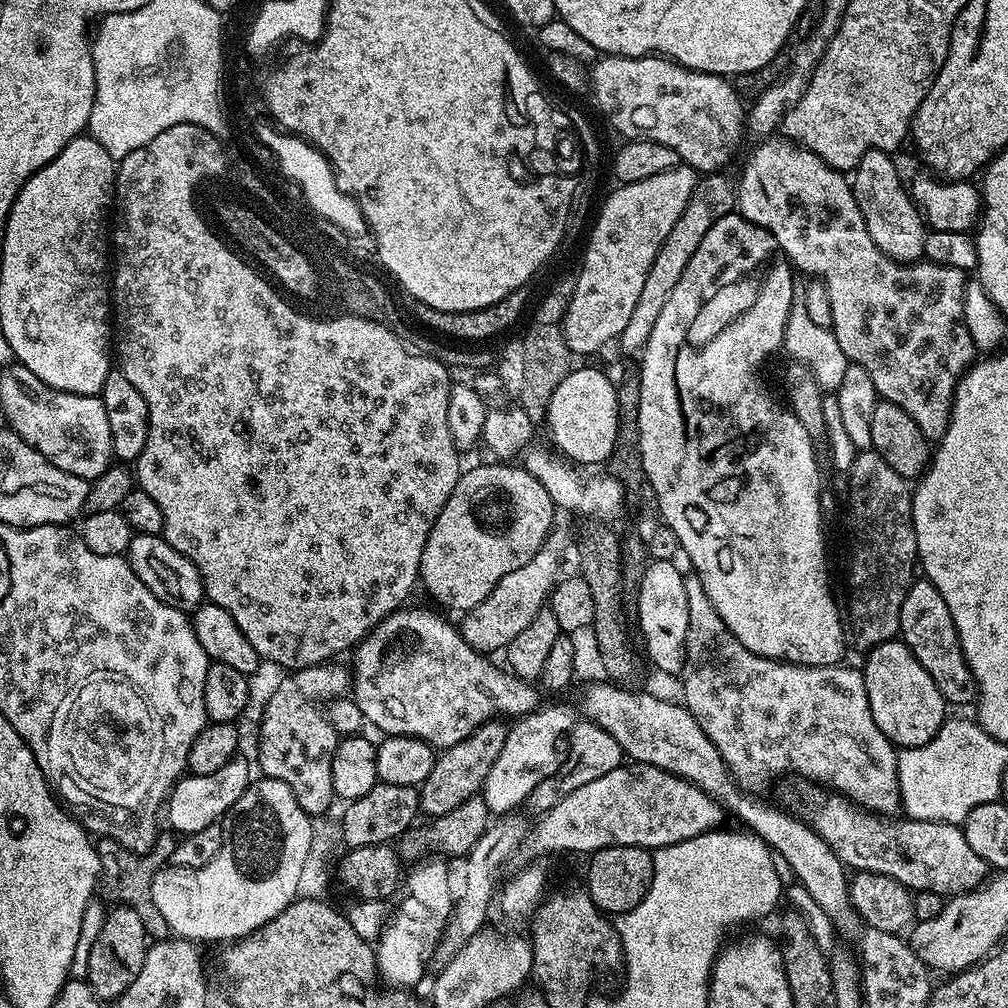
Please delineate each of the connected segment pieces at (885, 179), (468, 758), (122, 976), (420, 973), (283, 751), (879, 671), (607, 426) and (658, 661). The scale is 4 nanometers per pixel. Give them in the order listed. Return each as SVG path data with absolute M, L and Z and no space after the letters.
M882 150L862 154L850 176L852 193L862 210L866 230L874 238L874 246L899 264L915 264L923 257L926 225L919 209L910 199L909 189L900 181L893 157Z
M503 719L487 720L478 730L474 730L462 742L443 749L435 757L433 769L418 788L420 794L420 812L435 818L442 814L450 814L462 802L477 795L484 787L486 774L490 774L490 766L494 766L498 754L502 754L502 745L506 742L509 725Z
M116 906L109 911L102 922L102 930L98 930L98 938L94 938L94 946L90 946L87 981L102 1002L116 1000L137 977L142 969L150 945L150 937L142 926L142 918L134 914L127 906Z
M439 857L426 858L415 863L409 874L407 871L405 885L408 890L406 896L401 900L398 908L394 908L389 922L384 928L382 935L376 941L374 951L376 954L376 969L379 979L396 990L410 990L427 973L428 965L431 963L433 954L444 934L448 920L452 915L454 907L454 888L450 884L450 872L446 866L447 861Z
M325 662L315 664L313 668L297 668L289 671L285 680L280 680L276 684L276 689L268 696L268 701L264 704L264 717L260 720L260 745L256 748L256 760L260 763L260 768L265 777L278 782L286 782L302 810L308 816L319 818L336 796L334 790L334 754L338 743L338 733L336 727L328 720L327 715L316 705L316 700L331 701L333 698L340 698L349 691L350 672L344 668L340 662Z
M887 640L867 653L868 661L862 664L866 694L870 702L870 714L878 722L878 730L886 734L897 749L926 746L934 734L944 725L946 705L942 694L936 692L934 678L920 668L920 663L912 659L903 643Z
M573 367L566 378L554 390L554 398L550 398L546 425L548 424L548 436L552 439L551 447L563 459L577 466L600 466L611 458L612 451L618 438L618 422L620 411L618 410L618 398L616 397L617 385L600 368Z
M653 559L643 569L638 591L635 593L636 610L635 619L640 619L640 632L644 635L644 648L648 651L648 660L660 672L683 673L686 660L686 626L690 622L690 609L686 606L686 586L684 585L685 573L675 568L671 560Z

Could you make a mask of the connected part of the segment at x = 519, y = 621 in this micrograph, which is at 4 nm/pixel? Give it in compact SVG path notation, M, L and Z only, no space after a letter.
M555 527L549 532L543 545L533 558L526 562L525 566L520 566L513 573L503 575L490 595L487 595L478 606L463 615L461 619L463 622L460 622L461 636L476 652L493 654L492 652L498 649L500 651L507 649L508 644L543 609L560 578L560 562L569 548L571 540L572 543L574 540L573 535L571 538L568 529L560 527Z

